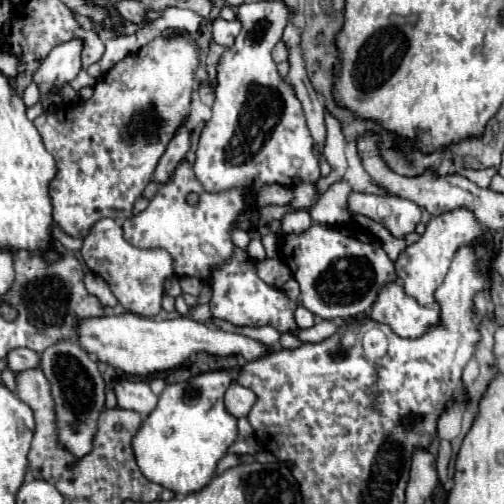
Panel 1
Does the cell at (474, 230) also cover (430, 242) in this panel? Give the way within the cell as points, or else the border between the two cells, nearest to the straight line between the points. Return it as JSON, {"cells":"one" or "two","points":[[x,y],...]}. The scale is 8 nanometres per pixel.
{"cells":"one","points":[[449,233]]}

